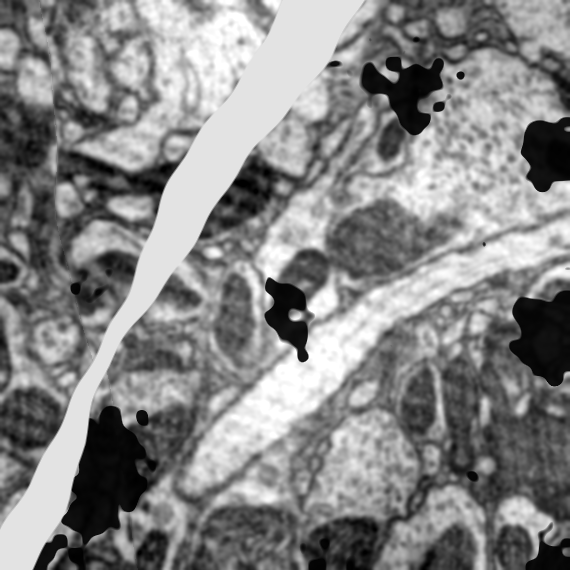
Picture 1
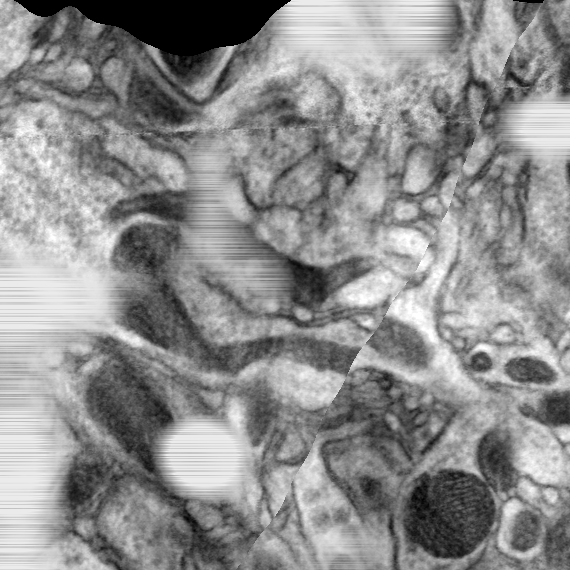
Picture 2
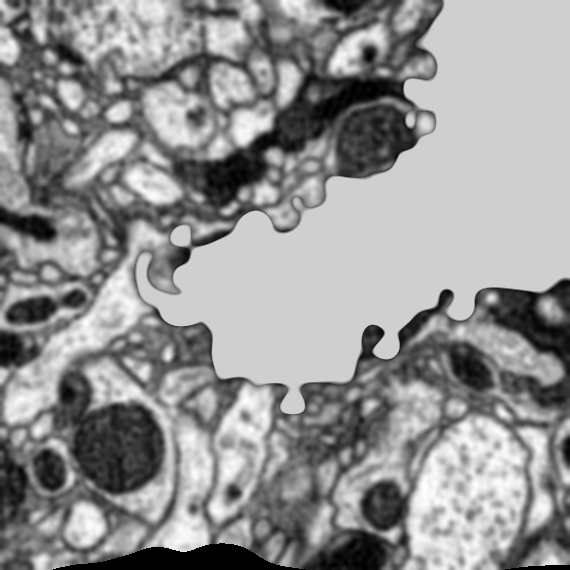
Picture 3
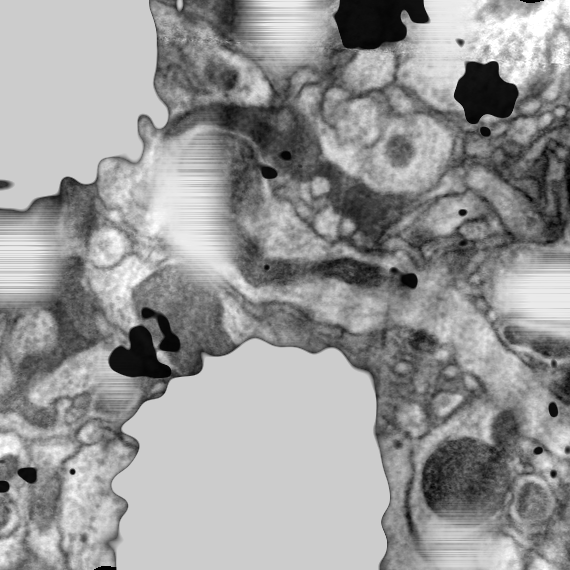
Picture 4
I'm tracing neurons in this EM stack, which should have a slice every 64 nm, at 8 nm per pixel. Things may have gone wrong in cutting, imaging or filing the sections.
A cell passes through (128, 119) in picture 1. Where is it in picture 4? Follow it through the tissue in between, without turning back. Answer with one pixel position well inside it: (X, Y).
(395, 97)

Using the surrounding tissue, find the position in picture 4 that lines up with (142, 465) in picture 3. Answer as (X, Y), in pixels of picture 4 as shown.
(443, 498)

